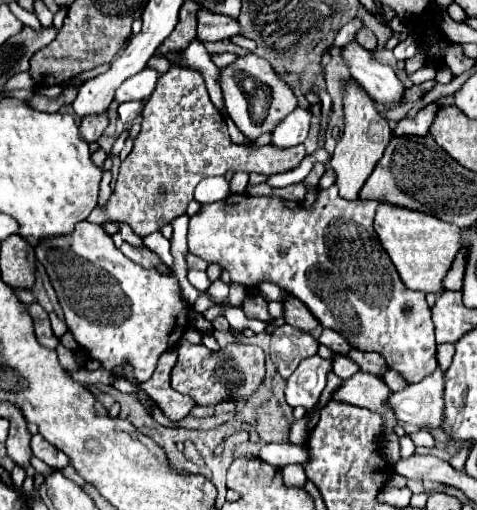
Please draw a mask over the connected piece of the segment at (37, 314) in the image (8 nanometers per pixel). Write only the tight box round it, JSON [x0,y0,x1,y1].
[27,303,59,349]

